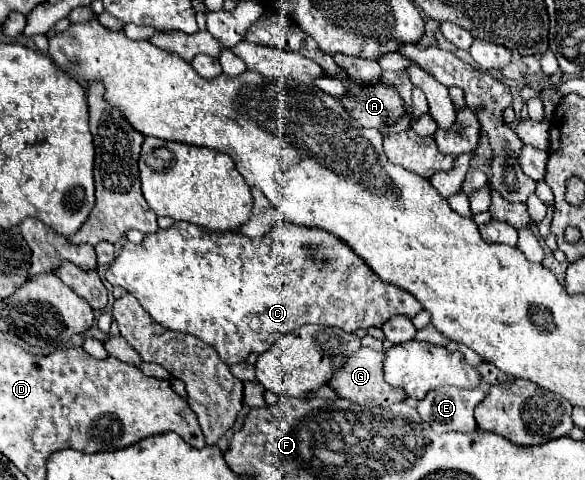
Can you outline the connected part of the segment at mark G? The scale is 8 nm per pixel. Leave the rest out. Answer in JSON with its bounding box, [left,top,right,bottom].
[327,348,407,408]

